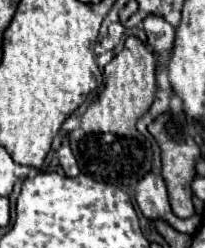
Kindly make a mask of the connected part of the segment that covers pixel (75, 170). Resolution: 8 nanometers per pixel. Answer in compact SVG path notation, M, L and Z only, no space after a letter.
M65 143L57 153L59 153L59 161L61 161L61 167L63 167L65 175L67 177L77 177L79 175L79 167L77 167L77 161L75 161L69 145Z

